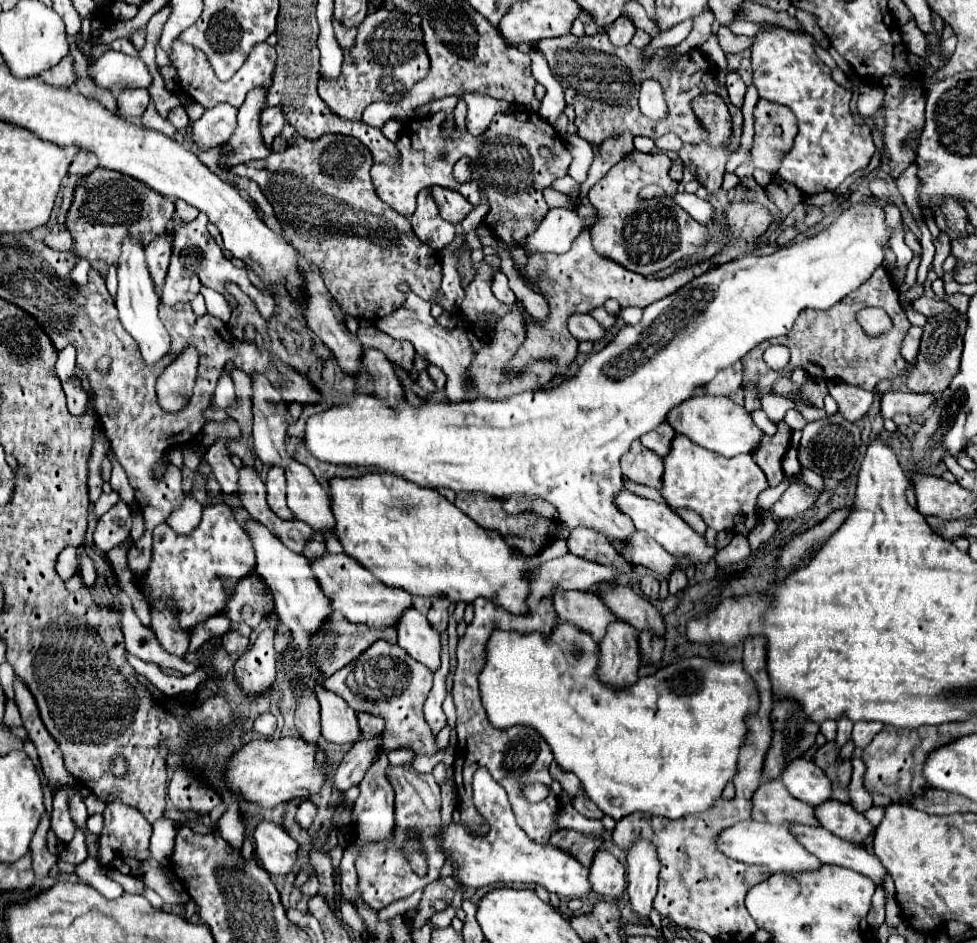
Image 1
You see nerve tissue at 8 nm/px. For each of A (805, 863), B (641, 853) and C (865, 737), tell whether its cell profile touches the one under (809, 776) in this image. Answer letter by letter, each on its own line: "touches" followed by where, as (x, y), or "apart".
A: apart
B: apart
C: apart

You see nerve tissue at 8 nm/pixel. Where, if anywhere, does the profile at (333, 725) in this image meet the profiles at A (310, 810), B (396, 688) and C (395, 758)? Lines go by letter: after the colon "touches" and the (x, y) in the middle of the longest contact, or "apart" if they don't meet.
A: apart
B: touches (339, 696)
C: apart

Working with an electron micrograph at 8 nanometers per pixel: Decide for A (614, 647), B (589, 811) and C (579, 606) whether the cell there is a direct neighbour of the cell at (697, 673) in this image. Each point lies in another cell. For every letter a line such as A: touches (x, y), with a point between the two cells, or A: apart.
A: touches (605, 681)
B: touches (594, 803)
C: touches (582, 629)

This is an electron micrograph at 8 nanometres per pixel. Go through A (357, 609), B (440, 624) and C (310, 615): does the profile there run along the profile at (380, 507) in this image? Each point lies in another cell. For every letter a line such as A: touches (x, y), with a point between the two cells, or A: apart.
A: touches (374, 575)
B: touches (442, 596)
C: apart

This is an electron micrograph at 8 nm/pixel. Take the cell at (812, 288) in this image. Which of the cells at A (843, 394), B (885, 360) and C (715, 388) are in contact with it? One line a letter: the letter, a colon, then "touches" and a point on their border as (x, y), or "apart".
A: apart
B: touches (813, 308)
C: touches (719, 371)

